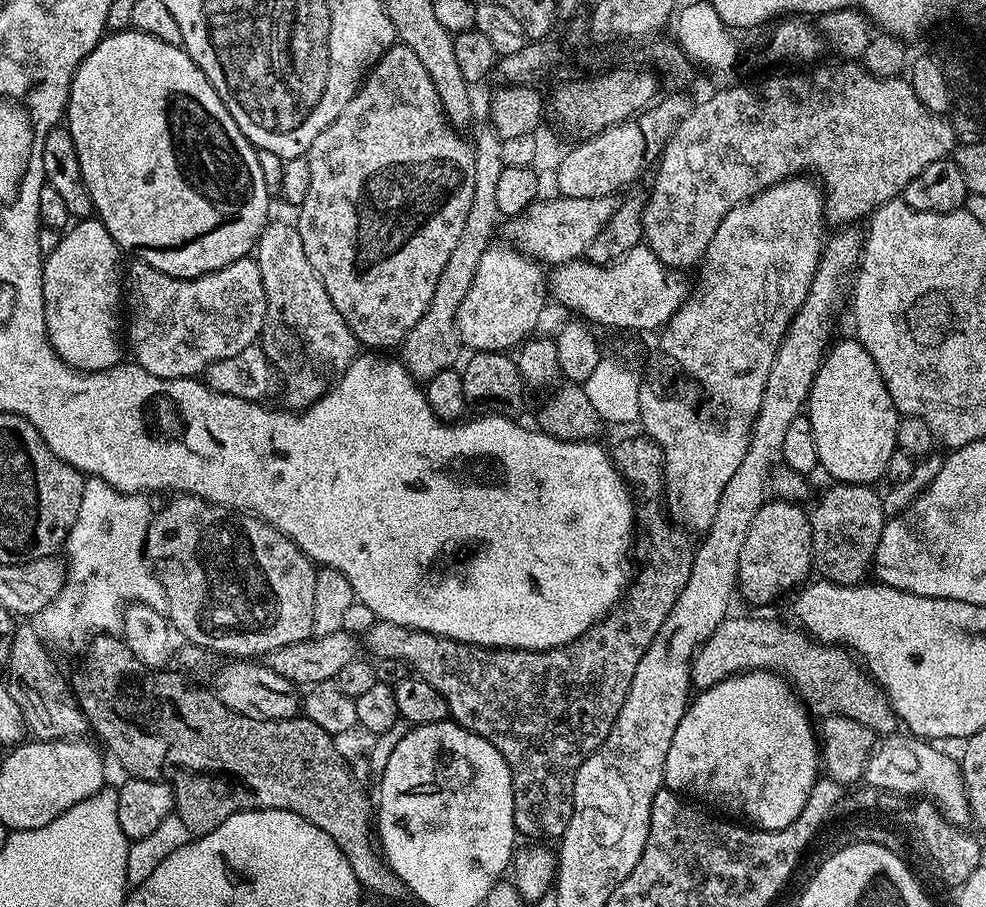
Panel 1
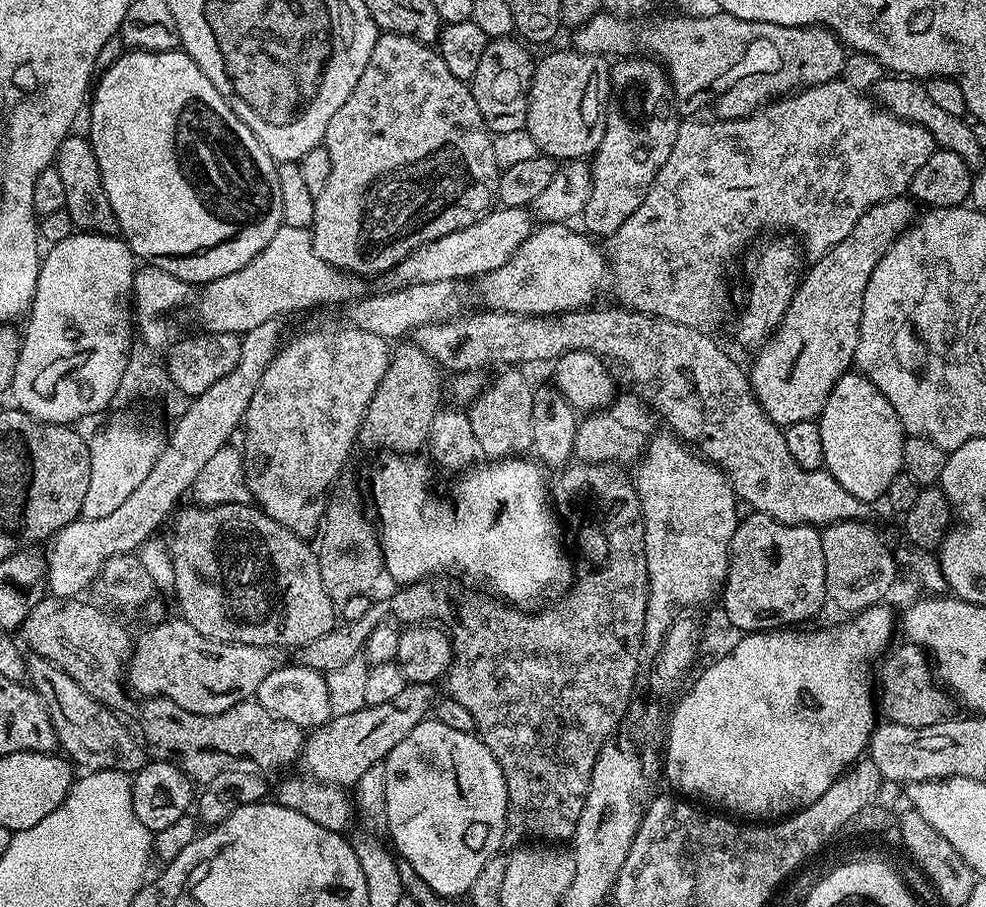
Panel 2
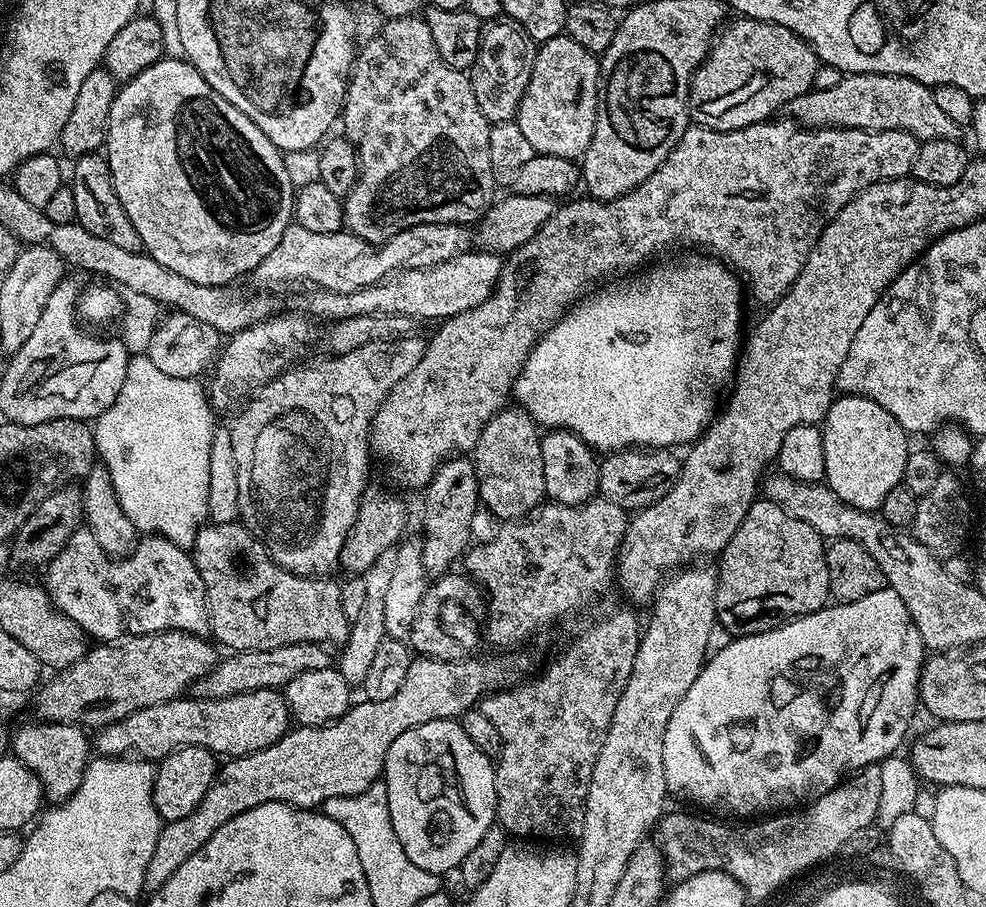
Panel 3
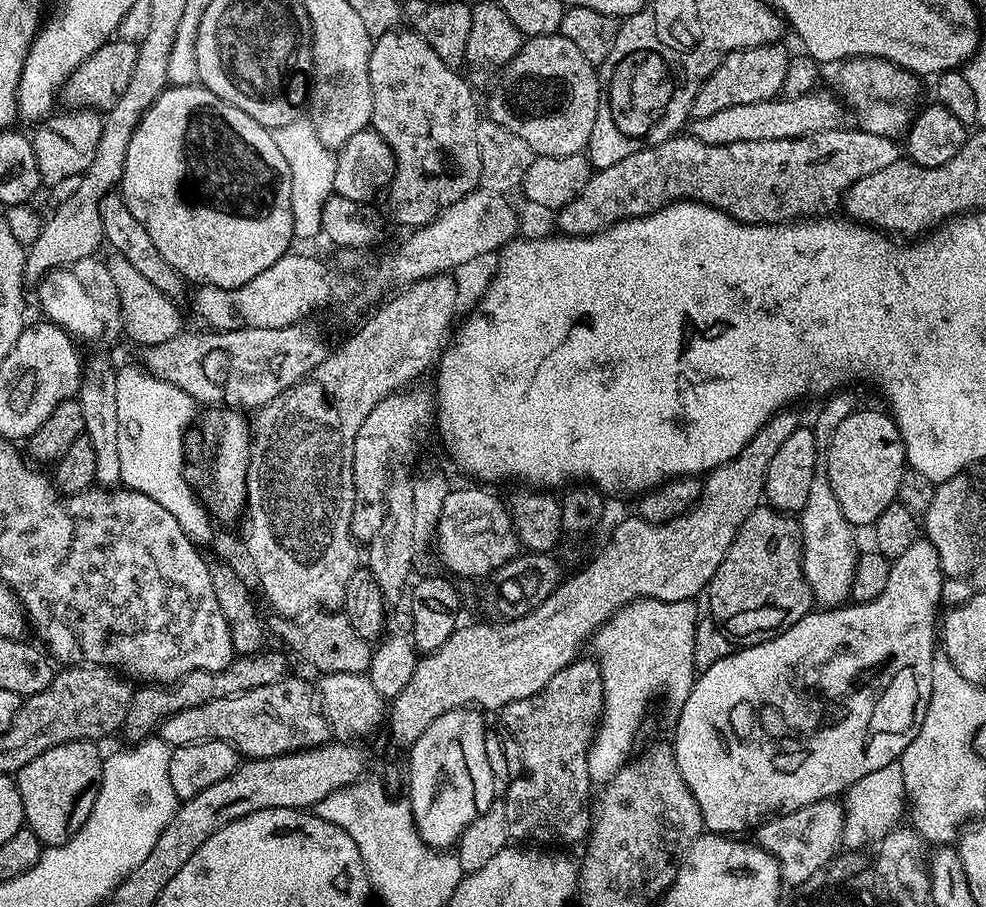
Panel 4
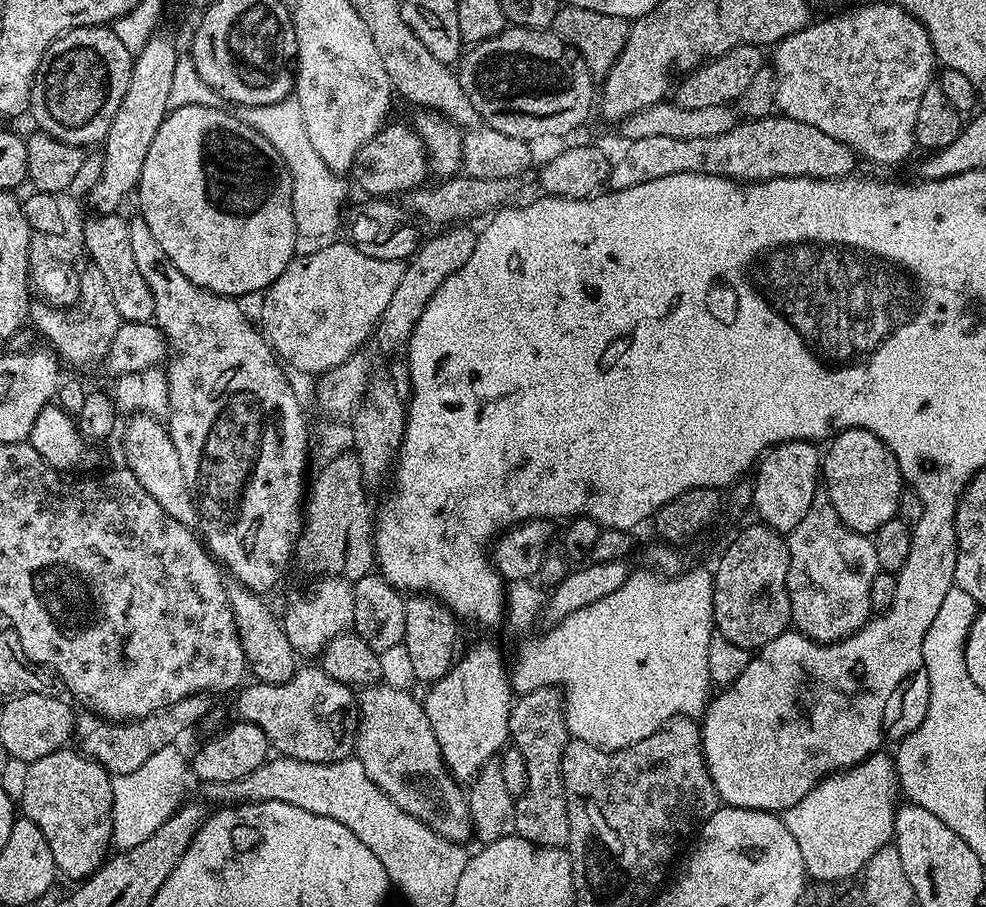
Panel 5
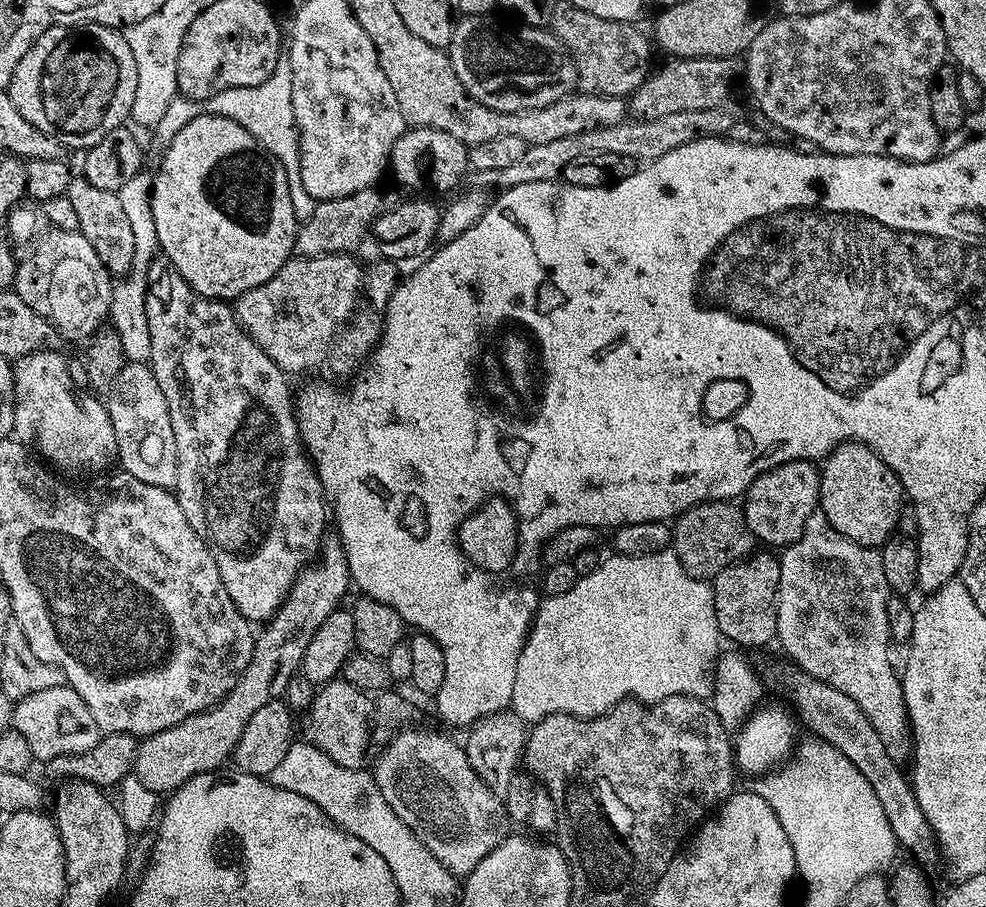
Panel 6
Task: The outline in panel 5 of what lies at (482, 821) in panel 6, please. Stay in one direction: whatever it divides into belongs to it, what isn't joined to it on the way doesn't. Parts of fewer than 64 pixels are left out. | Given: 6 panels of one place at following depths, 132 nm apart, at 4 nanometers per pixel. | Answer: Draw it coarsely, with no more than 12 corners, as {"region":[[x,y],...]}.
{"region":[[383,682],[359,693],[355,759],[447,840],[472,819],[424,705]]}

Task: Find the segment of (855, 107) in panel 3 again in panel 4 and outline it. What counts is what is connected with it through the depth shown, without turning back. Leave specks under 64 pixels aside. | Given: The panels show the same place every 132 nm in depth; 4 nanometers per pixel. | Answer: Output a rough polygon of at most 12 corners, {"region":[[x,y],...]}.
{"region":[[833,93],[726,106],[693,119],[707,144],[793,140],[841,127]]}

